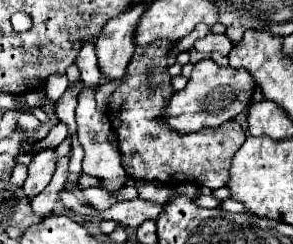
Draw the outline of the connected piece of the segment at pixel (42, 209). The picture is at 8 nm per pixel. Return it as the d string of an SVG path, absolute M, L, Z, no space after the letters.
M63 156L63 158L59 160L57 172L55 172L55 180L53 180L41 194L37 194L37 196L33 198L33 202L31 202L31 208L33 208L35 214L47 216L49 212L53 212L55 202L59 200L59 192L65 188L67 178L69 178L67 166L69 166L69 156Z

